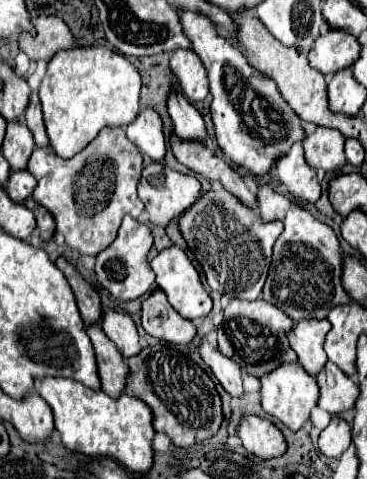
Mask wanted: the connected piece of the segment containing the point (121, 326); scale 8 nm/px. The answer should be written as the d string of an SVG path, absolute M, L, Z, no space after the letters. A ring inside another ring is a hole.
M105 310L101 328L109 336L109 340L117 346L117 350L123 354L123 358L131 358L131 356L137 356L137 352L141 352L137 326L129 314Z

